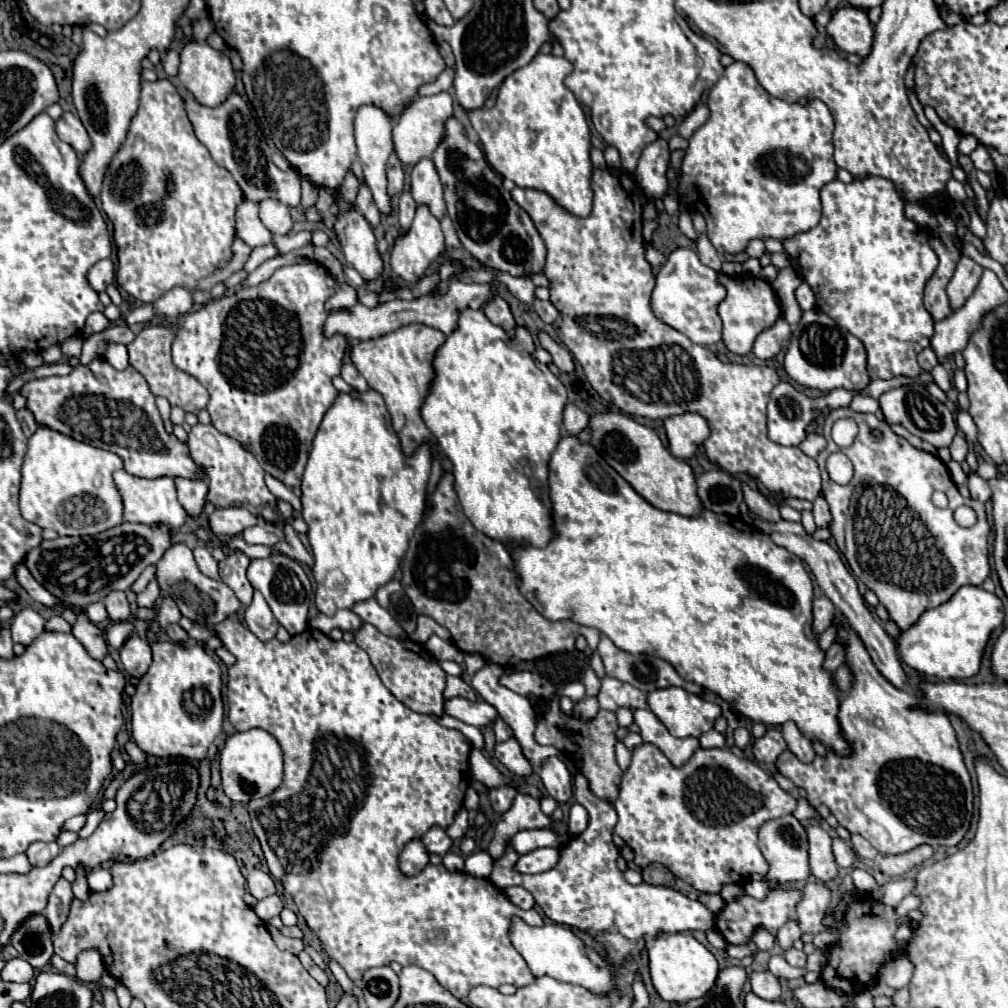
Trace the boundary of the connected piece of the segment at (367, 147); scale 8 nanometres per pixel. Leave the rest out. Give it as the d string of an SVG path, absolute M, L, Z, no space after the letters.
M364 105L356 113L354 137L356 137L356 147L358 147L358 161L364 169L364 179L372 191L374 203L382 215L390 215L392 205L390 205L390 195L386 191L386 161L394 149L394 145L392 145L392 121L388 119L388 115L380 107Z

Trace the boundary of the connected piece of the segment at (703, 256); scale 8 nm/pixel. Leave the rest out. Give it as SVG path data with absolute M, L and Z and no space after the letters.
M698 235L696 247L698 247L698 257L700 257L700 261L704 261L704 265L720 271L720 267L722 267L722 257L716 253L716 249L712 249L712 243L708 241L706 235Z

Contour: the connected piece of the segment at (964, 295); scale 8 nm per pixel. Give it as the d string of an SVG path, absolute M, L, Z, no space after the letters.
M962 257L958 261L956 273L946 289L952 311L958 311L966 303L966 299L974 293L978 281L980 281L980 275L982 275L982 267L976 261L972 261L968 257Z

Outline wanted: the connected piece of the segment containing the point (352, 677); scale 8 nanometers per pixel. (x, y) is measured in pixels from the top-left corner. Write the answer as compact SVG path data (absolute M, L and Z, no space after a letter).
M228 617L220 625L214 625L214 629L218 631L218 637L224 641L224 647L236 657L236 663L232 667L228 667L226 695L228 695L230 723L234 725L236 731L248 731L254 727L268 731L270 735L274 735L278 739L278 743L284 751L284 785L280 785L280 789L276 789L276 793L272 793L272 797L264 797L264 799L256 799L256 801L248 803L254 833L260 839L260 845L262 845L262 851L266 855L272 877L276 877L284 885L284 889L294 897L294 903L298 905L300 915L306 919L308 927L318 933L328 957L338 961L354 983L360 983L362 973L366 969L372 969L374 965L390 965L392 961L396 961L400 965L418 965L418 967L430 971L436 977L436 981L446 991L450 991L456 999L466 999L470 989L478 987L478 985L488 985L488 987L500 987L502 983L512 983L518 987L530 985L536 977L528 969L524 957L512 947L512 943L508 939L508 925L510 925L512 915L524 917L524 921L528 925L536 925L536 927L544 925L544 921L536 909L524 911L524 909L516 907L506 897L506 893L502 889L498 889L494 883L490 883L488 879L470 877L468 873L456 875L456 873L448 871L444 865L428 864L420 871L420 877L418 875L416 877L402 875L402 871L398 867L398 855L408 841L412 841L414 837L422 837L432 825L448 827L452 823L456 811L462 807L464 791L470 783L470 767L468 767L470 741L460 731L440 725L430 715L420 715L420 713L414 713L408 707L400 705L400 701L396 701L396 697L392 697L392 693L380 681L376 669L372 667L372 663L368 659L368 653L362 651L356 643L332 641L330 637L326 637L324 633L320 633L316 629L306 629L304 633L294 635L288 643L278 643L278 639L260 641L236 617Z

